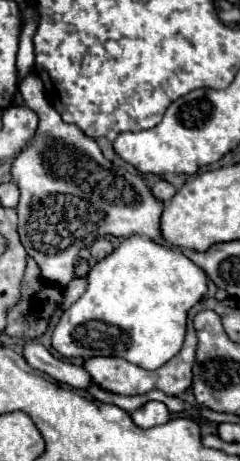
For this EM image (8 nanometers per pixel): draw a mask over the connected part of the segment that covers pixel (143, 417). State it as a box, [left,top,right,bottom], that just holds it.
[132,401,168,429]

